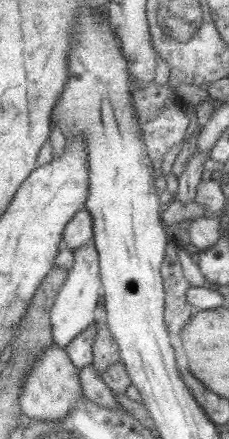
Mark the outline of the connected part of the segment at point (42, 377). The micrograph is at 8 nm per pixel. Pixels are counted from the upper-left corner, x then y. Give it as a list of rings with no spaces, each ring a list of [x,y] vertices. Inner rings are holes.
[[[57,343],[49,349],[27,379],[22,394],[22,409],[33,421],[61,422],[74,410],[74,404],[85,395],[82,369],[73,362],[67,348]]]

